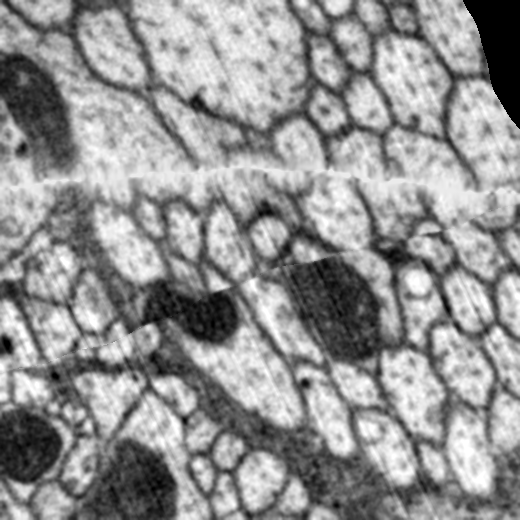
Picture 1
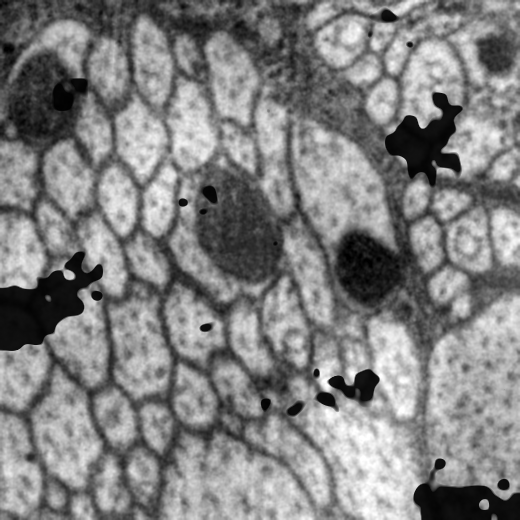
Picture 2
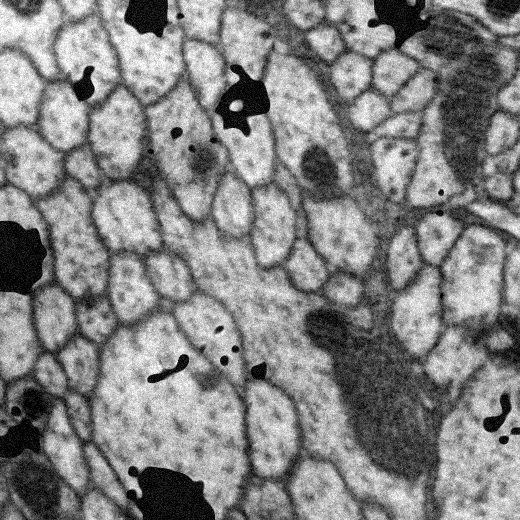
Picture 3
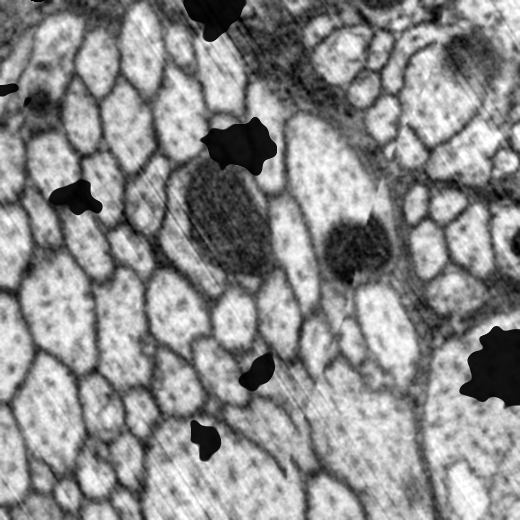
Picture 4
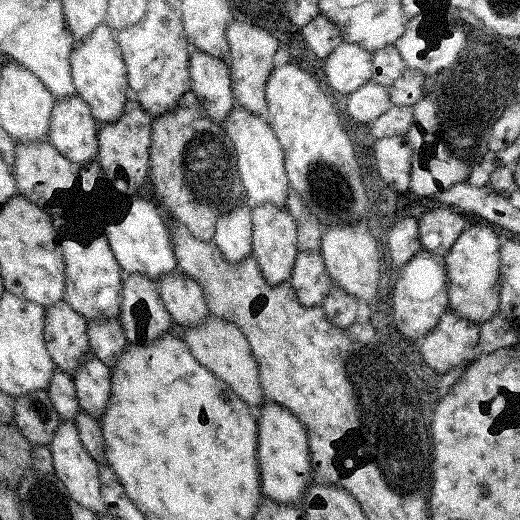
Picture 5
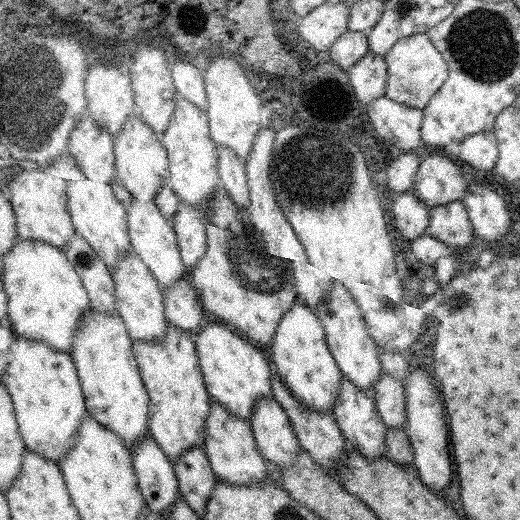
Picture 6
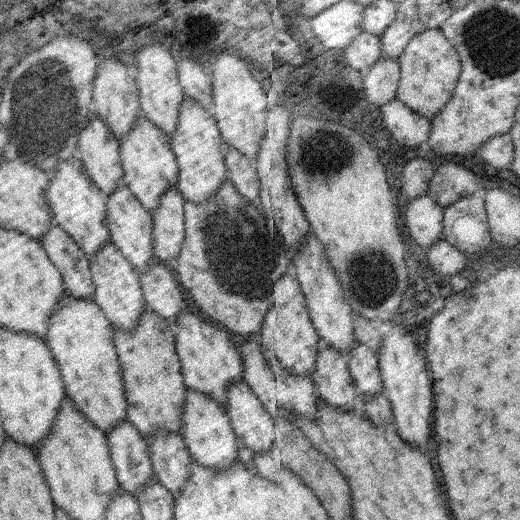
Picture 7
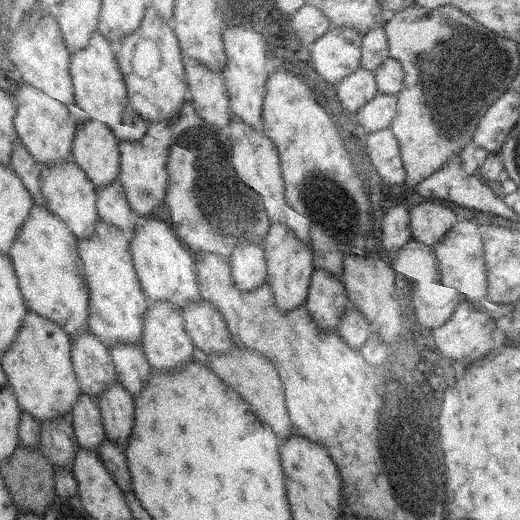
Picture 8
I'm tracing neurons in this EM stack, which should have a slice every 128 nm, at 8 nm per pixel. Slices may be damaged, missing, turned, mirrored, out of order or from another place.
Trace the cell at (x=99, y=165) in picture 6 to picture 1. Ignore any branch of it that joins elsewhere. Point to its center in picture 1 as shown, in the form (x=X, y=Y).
(x=517, y=366)

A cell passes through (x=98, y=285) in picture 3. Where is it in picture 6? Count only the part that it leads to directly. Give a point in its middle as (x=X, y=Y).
(x=171, y=370)

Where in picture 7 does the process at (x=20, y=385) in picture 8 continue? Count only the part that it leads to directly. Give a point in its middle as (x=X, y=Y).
(x=76, y=459)

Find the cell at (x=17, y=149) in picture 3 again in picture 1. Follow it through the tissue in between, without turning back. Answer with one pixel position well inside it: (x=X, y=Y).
(x=476, y=250)

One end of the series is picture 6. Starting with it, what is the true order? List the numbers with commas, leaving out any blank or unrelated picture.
6, 7, 2, 4, 1, 8, 5, 3

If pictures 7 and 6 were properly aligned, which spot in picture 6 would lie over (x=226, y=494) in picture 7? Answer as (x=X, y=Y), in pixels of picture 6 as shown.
(x=239, y=489)

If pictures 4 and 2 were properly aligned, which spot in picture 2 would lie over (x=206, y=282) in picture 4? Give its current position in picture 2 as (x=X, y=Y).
(x=208, y=273)

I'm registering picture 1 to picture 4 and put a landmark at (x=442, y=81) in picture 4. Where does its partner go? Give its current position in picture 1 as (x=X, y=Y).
(x=159, y=471)

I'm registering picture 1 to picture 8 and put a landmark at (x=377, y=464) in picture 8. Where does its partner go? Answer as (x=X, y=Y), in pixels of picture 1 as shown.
(x=81, y=106)

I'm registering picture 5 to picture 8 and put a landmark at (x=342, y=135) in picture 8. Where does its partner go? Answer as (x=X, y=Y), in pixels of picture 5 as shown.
(x=354, y=141)

